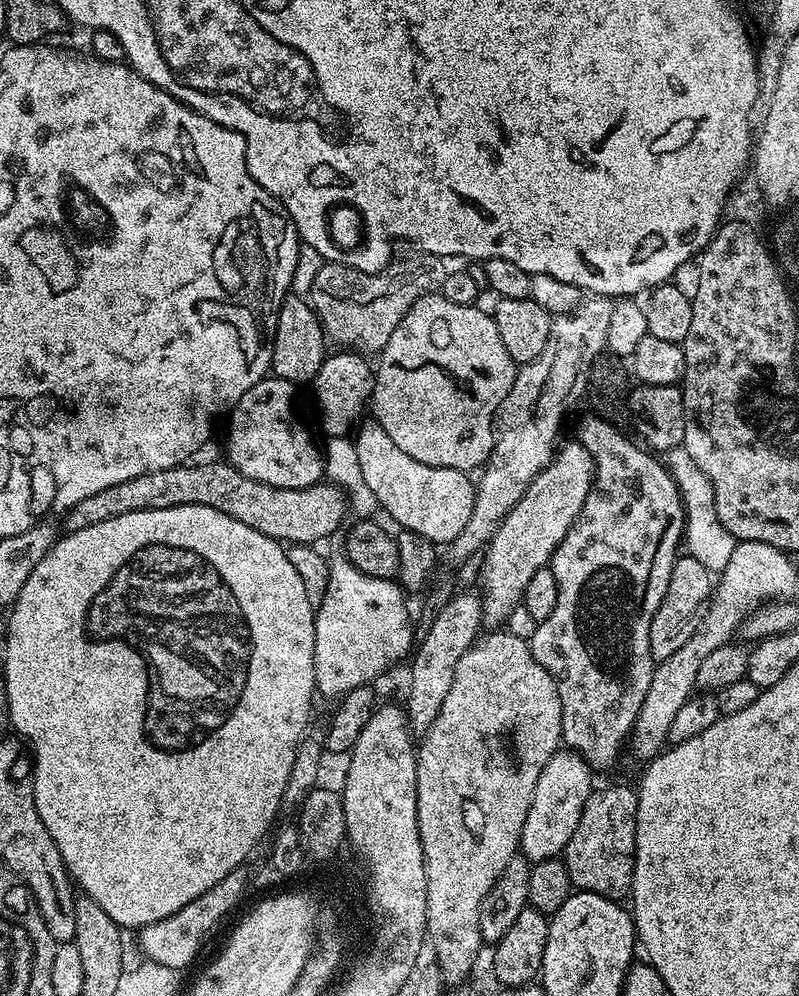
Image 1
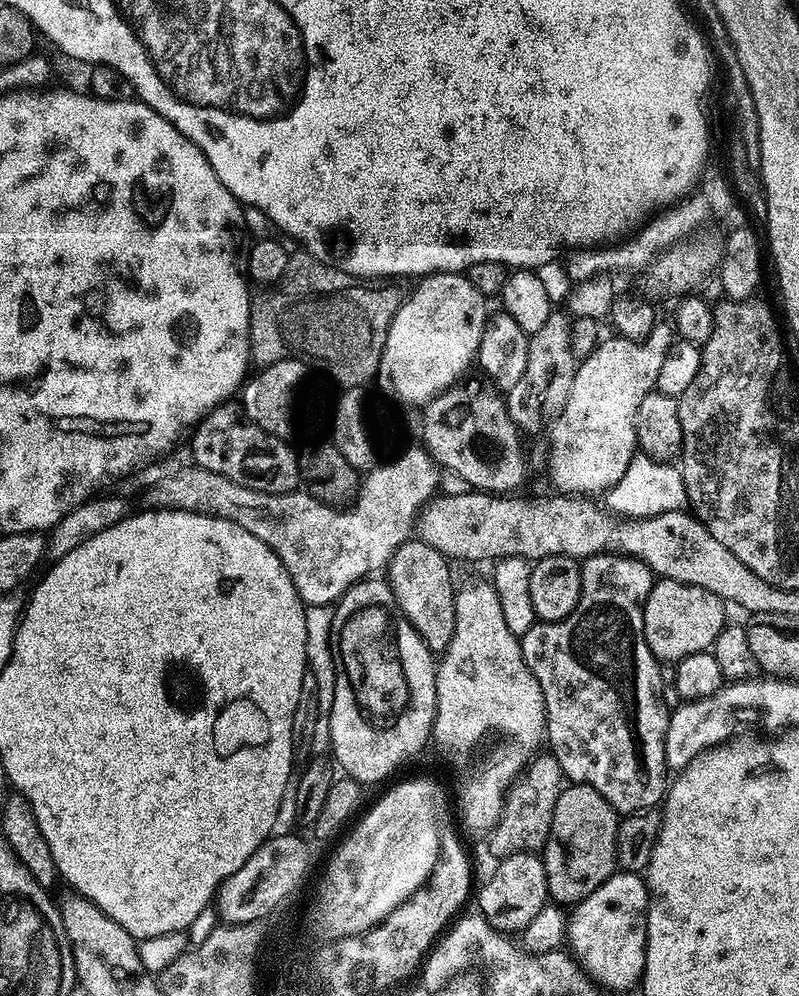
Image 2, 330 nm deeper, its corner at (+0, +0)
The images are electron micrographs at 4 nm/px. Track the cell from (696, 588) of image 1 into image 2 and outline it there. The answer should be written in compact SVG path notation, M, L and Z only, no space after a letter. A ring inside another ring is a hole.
M657 579L644 603L646 646L650 646L650 650L660 662L675 662L690 654L707 652L724 629L724 611L726 605L720 596L710 594L710 590L702 590L702 586Z

